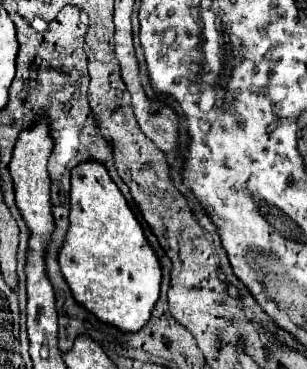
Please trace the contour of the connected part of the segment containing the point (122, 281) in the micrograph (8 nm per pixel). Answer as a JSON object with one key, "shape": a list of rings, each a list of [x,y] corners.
{"shape":[[[96,160],[82,162],[72,170],[72,190],[70,190],[70,228],[66,242],[60,250],[60,270],[72,288],[78,304],[96,314],[102,322],[116,326],[122,332],[140,330],[152,316],[152,310],[160,298],[162,264],[148,238],[144,236],[142,224],[134,216],[120,188],[112,182],[104,164]]]}

